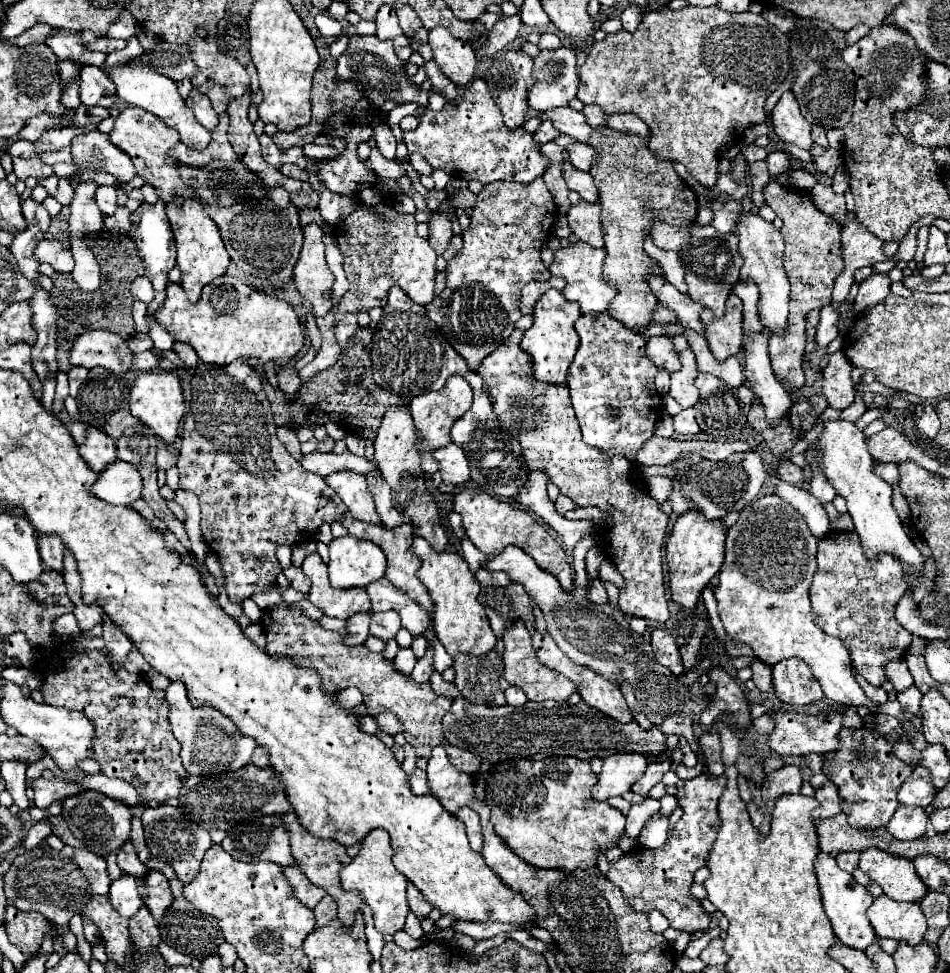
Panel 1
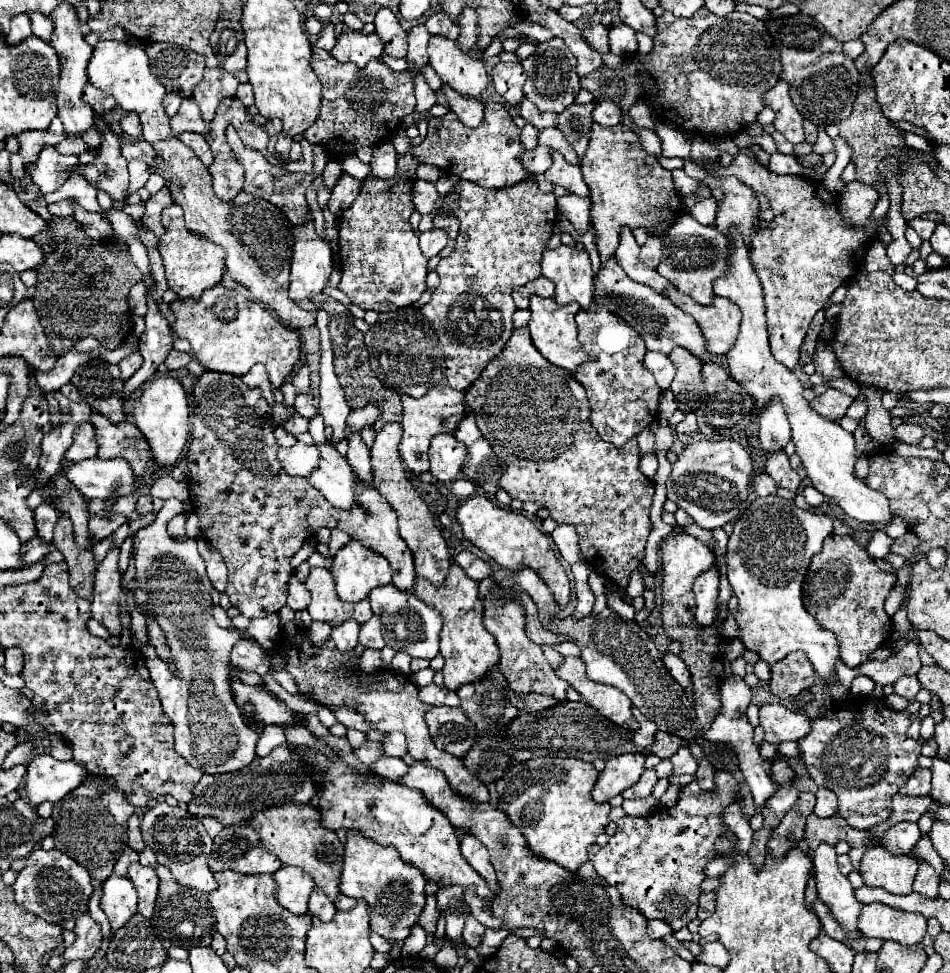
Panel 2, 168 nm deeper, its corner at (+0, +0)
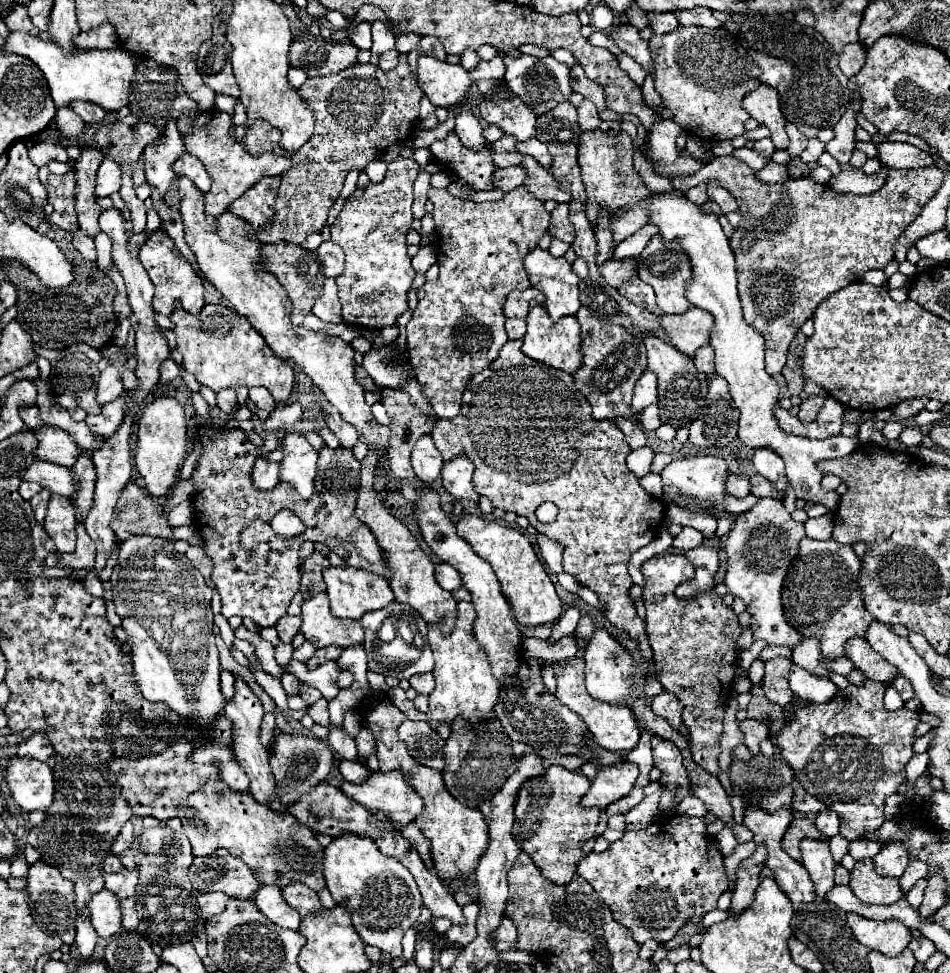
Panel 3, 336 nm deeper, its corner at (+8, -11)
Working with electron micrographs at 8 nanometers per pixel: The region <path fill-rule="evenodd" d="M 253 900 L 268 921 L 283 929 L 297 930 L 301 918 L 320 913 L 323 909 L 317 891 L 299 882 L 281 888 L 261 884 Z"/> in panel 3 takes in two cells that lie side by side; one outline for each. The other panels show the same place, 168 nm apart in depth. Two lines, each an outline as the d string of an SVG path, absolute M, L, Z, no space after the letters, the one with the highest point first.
M293 882L282 886L281 897L284 897L284 901L290 907L293 907L301 918L306 917L306 915L320 913L323 909L317 891L313 891L304 883Z
M261 884L254 895L254 904L264 917L283 929L297 930L300 925L300 914L281 897L281 888L277 885Z

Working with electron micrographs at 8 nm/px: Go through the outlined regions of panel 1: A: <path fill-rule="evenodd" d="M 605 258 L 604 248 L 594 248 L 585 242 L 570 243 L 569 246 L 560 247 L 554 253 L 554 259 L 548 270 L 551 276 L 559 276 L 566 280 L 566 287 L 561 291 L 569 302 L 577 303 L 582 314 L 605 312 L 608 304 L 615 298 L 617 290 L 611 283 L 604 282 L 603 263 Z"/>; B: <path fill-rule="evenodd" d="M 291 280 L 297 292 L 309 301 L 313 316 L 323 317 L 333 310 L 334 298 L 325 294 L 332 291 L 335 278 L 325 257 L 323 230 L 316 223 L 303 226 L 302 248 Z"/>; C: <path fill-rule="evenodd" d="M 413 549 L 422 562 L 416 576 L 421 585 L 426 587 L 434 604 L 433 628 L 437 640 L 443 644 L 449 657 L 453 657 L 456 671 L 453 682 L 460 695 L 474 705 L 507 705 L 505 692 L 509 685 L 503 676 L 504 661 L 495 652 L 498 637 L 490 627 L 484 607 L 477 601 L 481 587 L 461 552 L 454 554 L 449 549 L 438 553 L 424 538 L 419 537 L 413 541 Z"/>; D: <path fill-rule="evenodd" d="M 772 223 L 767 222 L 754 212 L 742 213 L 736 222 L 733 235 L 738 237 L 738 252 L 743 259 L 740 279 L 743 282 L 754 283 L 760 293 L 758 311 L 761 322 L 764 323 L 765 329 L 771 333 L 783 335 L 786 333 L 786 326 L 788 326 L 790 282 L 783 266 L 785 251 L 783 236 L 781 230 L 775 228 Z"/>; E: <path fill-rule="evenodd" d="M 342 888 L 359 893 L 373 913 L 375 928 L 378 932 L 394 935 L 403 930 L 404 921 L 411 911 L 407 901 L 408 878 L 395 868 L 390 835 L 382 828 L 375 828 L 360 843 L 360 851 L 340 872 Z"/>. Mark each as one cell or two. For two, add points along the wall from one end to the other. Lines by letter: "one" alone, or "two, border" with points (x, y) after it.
A: one
B: one
C: two, border (494, 650), (492, 649), (486, 654), (474, 656), (470, 653), (462, 652), (453, 657)
D: one
E: one

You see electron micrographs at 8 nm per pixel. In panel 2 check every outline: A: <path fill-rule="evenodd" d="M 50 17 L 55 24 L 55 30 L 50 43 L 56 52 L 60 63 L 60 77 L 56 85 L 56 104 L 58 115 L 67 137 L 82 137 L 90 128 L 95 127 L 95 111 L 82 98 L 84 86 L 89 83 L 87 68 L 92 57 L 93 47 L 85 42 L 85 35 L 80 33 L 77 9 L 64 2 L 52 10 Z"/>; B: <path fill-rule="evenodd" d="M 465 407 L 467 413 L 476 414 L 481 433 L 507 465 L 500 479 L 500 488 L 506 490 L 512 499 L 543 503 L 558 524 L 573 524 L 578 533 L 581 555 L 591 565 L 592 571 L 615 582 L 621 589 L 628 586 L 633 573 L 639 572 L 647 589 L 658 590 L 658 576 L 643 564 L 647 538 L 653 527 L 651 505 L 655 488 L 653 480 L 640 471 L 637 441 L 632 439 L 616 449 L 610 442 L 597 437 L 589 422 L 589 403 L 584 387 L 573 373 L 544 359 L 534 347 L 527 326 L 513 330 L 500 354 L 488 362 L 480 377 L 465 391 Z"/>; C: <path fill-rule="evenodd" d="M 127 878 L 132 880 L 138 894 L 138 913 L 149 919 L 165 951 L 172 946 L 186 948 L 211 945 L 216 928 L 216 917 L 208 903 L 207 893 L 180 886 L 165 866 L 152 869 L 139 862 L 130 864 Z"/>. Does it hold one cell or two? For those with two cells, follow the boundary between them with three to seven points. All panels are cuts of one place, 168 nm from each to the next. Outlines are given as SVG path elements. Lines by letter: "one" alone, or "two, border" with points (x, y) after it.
A: one
B: one
C: two, border (155, 868), (159, 886), (153, 914), (150, 919)

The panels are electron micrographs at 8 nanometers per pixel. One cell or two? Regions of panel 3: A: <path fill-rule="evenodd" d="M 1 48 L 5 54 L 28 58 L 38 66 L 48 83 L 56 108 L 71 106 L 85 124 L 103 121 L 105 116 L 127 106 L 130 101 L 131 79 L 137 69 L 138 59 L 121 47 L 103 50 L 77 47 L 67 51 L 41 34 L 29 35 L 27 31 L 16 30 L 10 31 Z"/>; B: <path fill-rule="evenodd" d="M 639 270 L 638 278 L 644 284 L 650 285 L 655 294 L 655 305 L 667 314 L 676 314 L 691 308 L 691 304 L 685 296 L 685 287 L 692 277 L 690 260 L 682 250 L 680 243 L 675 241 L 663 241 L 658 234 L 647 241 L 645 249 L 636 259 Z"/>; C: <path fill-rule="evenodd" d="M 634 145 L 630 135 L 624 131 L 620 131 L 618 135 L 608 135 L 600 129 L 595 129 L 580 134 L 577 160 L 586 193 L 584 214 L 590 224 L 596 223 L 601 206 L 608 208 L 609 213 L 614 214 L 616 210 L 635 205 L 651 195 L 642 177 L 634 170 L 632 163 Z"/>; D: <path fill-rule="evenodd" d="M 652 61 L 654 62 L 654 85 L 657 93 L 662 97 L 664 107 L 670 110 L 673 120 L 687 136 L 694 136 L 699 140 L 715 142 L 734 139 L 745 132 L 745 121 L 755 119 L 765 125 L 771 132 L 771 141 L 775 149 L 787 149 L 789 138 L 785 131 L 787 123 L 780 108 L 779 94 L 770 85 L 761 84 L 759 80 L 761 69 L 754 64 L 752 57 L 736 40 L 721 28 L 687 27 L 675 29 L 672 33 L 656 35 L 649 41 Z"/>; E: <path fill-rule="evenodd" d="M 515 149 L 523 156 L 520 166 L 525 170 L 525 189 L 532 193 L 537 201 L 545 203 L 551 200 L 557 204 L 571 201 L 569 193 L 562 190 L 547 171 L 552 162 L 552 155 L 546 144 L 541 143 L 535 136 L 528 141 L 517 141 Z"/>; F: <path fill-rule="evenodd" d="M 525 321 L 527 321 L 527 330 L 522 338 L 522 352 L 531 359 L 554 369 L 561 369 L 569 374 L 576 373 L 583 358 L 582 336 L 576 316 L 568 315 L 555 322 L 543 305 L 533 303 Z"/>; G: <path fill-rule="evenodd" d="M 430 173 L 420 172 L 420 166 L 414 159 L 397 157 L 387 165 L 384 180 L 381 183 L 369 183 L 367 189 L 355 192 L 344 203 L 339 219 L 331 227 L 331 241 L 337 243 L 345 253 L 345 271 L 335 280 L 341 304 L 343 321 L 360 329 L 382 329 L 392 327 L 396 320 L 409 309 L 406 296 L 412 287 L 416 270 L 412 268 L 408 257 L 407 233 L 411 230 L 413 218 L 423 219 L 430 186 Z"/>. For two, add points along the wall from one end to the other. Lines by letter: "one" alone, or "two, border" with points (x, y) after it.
A: two, border (69, 105), (76, 99), (88, 100), (99, 104), (109, 113)
B: one
C: one
D: two, border (760, 85), (749, 90), (740, 102), (742, 108), (751, 118)
E: two, border (523, 156), (525, 154), (531, 156), (546, 170)
F: one
G: two, border (419, 171), (412, 186), (413, 217)

